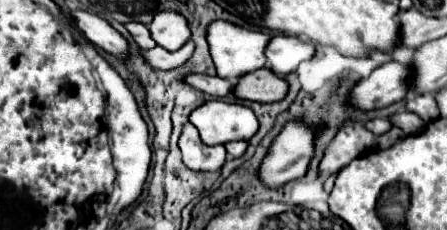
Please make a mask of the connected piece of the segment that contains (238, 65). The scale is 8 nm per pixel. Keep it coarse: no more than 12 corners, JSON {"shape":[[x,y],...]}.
{"shape":[[227,20],[207,26],[217,76],[237,84],[267,66],[271,34]]}

